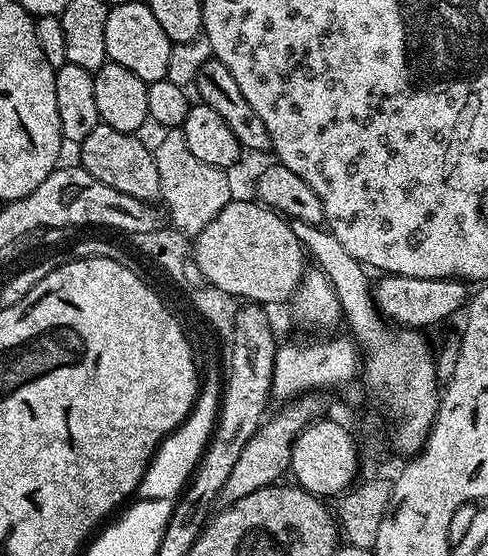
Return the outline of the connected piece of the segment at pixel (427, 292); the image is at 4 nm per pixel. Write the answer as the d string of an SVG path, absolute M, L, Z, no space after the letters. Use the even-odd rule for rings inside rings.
M388 274L379 279L372 286L374 302L382 311L383 318L398 328L425 331L426 326L434 326L452 317L458 309L459 313L468 302L467 283L457 278L413 278Z

